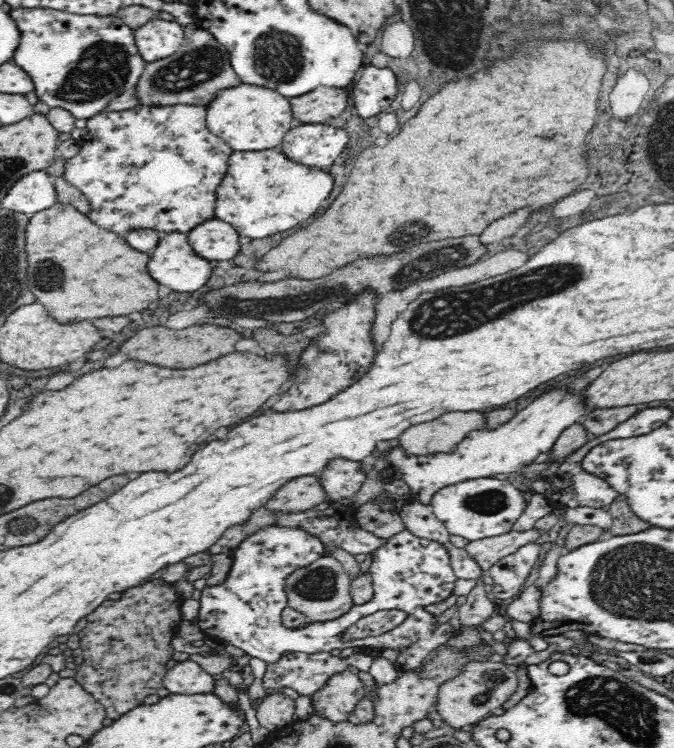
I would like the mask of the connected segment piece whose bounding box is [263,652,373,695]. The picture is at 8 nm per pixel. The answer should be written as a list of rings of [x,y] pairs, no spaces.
[[[292,652],[287,656],[282,656],[276,664],[268,664],[266,672],[263,676],[263,687],[268,689],[276,689],[279,687],[290,687],[299,694],[312,694],[318,691],[326,684],[326,680],[330,675],[342,672],[348,665],[356,666],[358,670],[369,672],[372,666],[371,654],[355,654],[347,659],[340,659],[339,656],[330,655],[330,652],[318,652],[318,654],[304,654],[302,652]]]

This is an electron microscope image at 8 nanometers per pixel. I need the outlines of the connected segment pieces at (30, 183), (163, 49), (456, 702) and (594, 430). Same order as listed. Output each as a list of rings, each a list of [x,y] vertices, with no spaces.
[[[43,170],[25,174],[4,196],[1,208],[33,215],[57,203],[52,176]]]
[[[154,18],[137,28],[135,43],[141,59],[150,64],[174,55],[185,40],[185,29],[176,21]]]
[[[468,659],[457,672],[459,673],[455,677],[446,679],[437,686],[433,707],[443,722],[454,729],[462,729],[485,719],[516,690],[516,673],[501,662]]]
[[[636,406],[596,410],[588,412],[581,422],[591,437],[597,437],[608,434],[610,430],[614,430],[634,414],[636,414]]]

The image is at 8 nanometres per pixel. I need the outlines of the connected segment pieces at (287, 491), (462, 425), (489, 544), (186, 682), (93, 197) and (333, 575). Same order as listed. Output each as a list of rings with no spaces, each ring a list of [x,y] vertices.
[[[314,475],[300,476],[292,482],[286,482],[263,508],[278,514],[297,513],[320,505],[324,497],[321,484]]]
[[[450,412],[438,420],[410,427],[400,435],[400,445],[406,449],[406,455],[449,453],[470,430],[484,428],[485,423],[480,412]]]
[[[535,528],[525,533],[512,530],[500,536],[468,541],[464,549],[474,562],[480,564],[482,570],[490,570],[498,560],[514,554],[522,545],[532,542],[538,536],[540,535]]]
[[[188,659],[166,671],[163,686],[174,694],[200,694],[215,691],[214,679],[200,665]]]
[[[141,104],[136,106],[136,108],[122,111],[104,111],[86,119],[86,133],[76,140],[80,149],[75,156],[66,159],[63,172],[66,182],[75,186],[87,198],[89,211],[85,215],[90,220],[94,220],[100,228],[110,230],[110,232],[118,232],[118,236],[126,236],[126,232],[132,232],[132,230],[154,230],[159,234],[172,234],[172,232],[187,234],[198,225],[214,220],[217,187],[220,186],[222,178],[226,176],[228,160],[230,160],[230,154],[234,150],[220,137],[212,134],[209,128],[206,128],[206,108],[205,106],[187,104],[168,106],[146,106]]]
[[[326,554],[286,575],[283,591],[288,607],[301,612],[310,623],[325,623],[326,620],[342,616],[354,605],[349,585],[350,578],[344,571],[342,563],[331,554]]]

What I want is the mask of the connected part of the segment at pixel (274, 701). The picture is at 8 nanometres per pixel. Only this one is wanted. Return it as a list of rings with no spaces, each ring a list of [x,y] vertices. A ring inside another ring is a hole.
[[[272,693],[256,708],[256,718],[260,726],[272,732],[292,723],[295,710],[296,699],[284,693]]]

